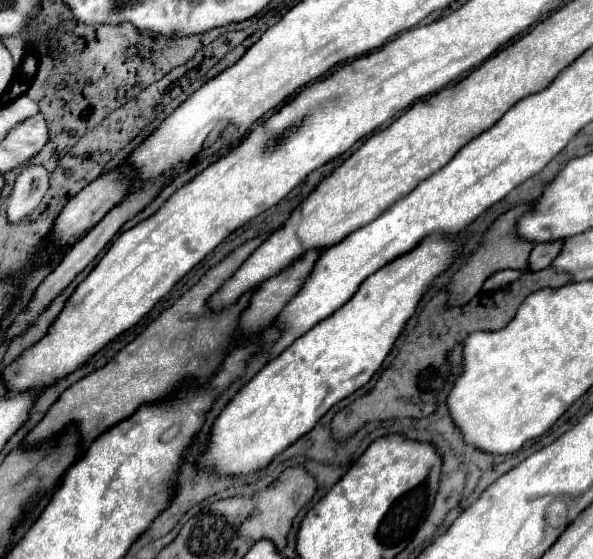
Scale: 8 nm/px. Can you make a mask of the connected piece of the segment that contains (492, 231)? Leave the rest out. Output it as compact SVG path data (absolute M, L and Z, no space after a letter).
M533 204L515 206L513 210L509 210L507 214L499 216L499 218L495 220L495 224L493 224L493 226L489 228L489 232L485 234L485 242L473 252L473 256L465 262L465 266L463 266L459 272L455 272L451 284L447 286L447 290L449 290L449 304L453 304L453 306L465 306L475 294L479 294L483 282L485 282L491 274L495 274L495 272L499 272L499 270L507 270L507 268L509 268L509 270L525 270L525 268L527 268L529 252L533 250L535 244L517 236L517 222L519 222L519 218L521 218L531 206L533 206Z

